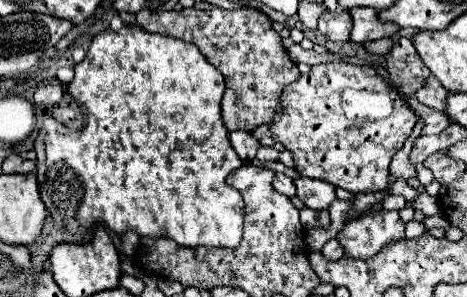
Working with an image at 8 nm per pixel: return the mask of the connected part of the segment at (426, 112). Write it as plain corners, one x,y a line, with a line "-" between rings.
405,98
405,102
409,106
413,106
413,110
425,120
425,128
423,128
423,134
441,134
441,130
445,130
449,124
449,116
445,112
439,112
439,110
433,110
429,106
421,106
417,102
417,98

